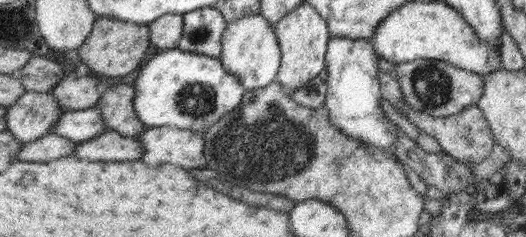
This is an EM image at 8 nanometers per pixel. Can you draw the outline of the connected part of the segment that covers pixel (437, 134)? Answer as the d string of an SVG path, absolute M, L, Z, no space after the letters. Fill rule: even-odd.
M406 103L402 107L403 115L407 117L411 123L417 125L421 132L431 135L439 142L442 151L451 155L455 160L465 165L474 165L478 161L483 161L490 155L494 148L494 135L485 121L480 109L476 106L469 106L458 112L456 115L451 115L445 118L433 117L421 111L416 111L409 107Z

